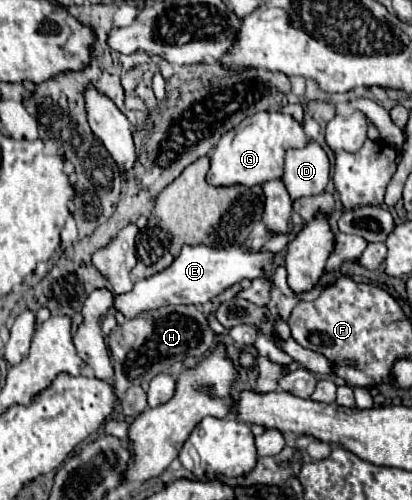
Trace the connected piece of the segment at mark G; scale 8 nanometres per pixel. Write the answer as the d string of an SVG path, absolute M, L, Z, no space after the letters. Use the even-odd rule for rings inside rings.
M258 112L220 138L214 154L210 156L206 180L212 186L256 186L274 178L282 178L284 152L288 148L304 148L308 142L310 138L302 130L302 124L292 116L282 112Z

